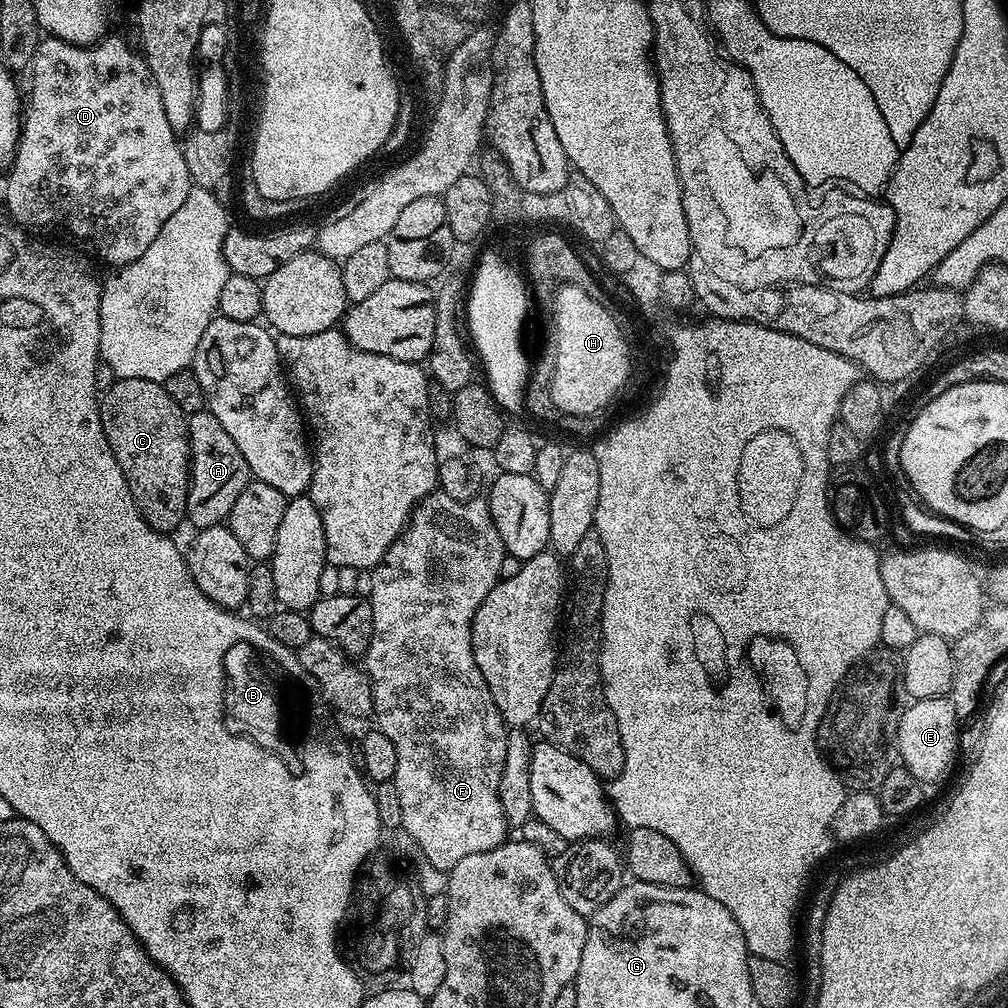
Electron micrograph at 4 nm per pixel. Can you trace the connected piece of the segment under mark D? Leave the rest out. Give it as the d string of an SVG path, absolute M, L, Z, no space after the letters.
M109 34L96 44L71 44L59 40L56 36L41 39L30 65L32 72L32 93L27 93L26 107L22 112L20 141L12 159L11 168L7 169L8 181L4 184L4 204L8 207L11 223L21 229L28 228L61 228L68 236L73 236L80 244L85 244L100 260L112 266L123 266L142 258L146 254L146 246L158 238L158 230L166 226L166 222L186 202L186 194L194 187L190 170L187 169L184 149L178 134L170 126L166 118L166 109L162 107L162 94L158 94L158 86L146 66L143 55L136 52L120 36Z

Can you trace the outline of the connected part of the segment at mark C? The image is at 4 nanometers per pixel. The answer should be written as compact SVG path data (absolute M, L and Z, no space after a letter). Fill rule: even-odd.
M126 378L116 380L103 393L100 421L144 521L159 532L175 533L175 528L185 523L188 511L188 474L192 466L188 416L170 398L161 381Z

